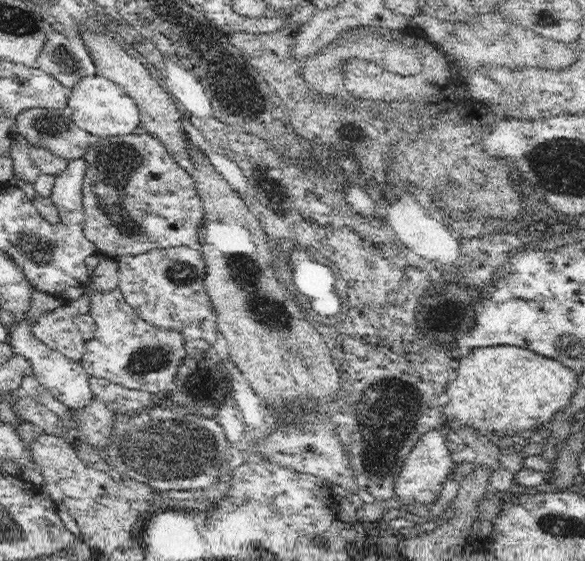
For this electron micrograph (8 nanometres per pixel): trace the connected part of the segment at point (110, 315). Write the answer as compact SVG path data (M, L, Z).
M96 255L86 260L87 283L83 289L89 295L89 315L96 324L96 332L86 343L82 366L88 374L110 379L123 387L150 394L167 392L167 385L177 379L179 368L185 361L188 337L182 331L157 327L137 316L118 287L95 289L92 277L98 263Z

